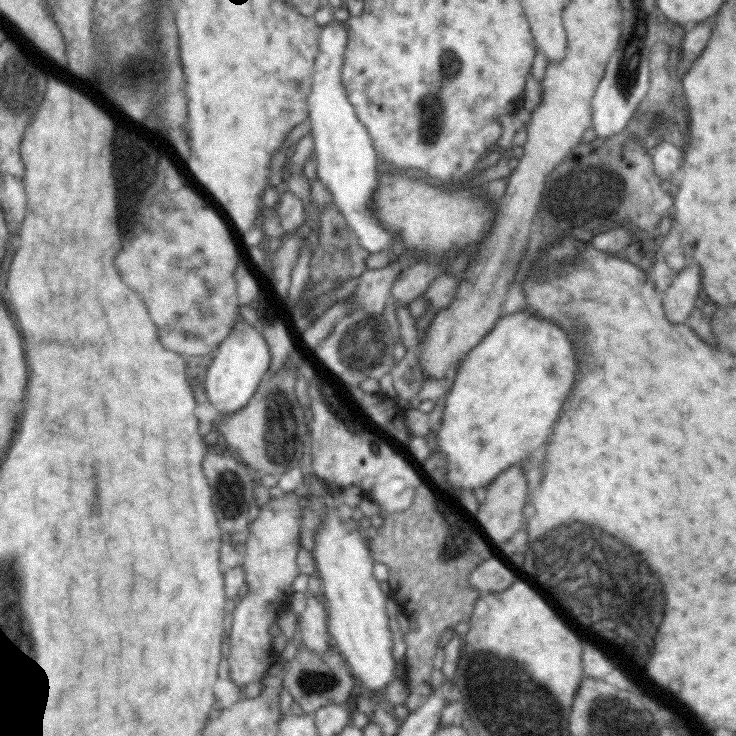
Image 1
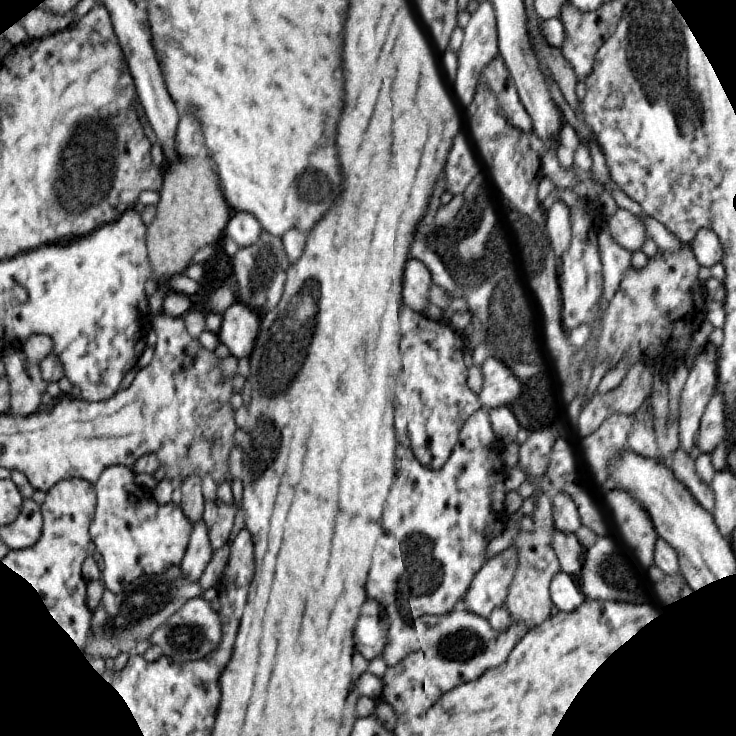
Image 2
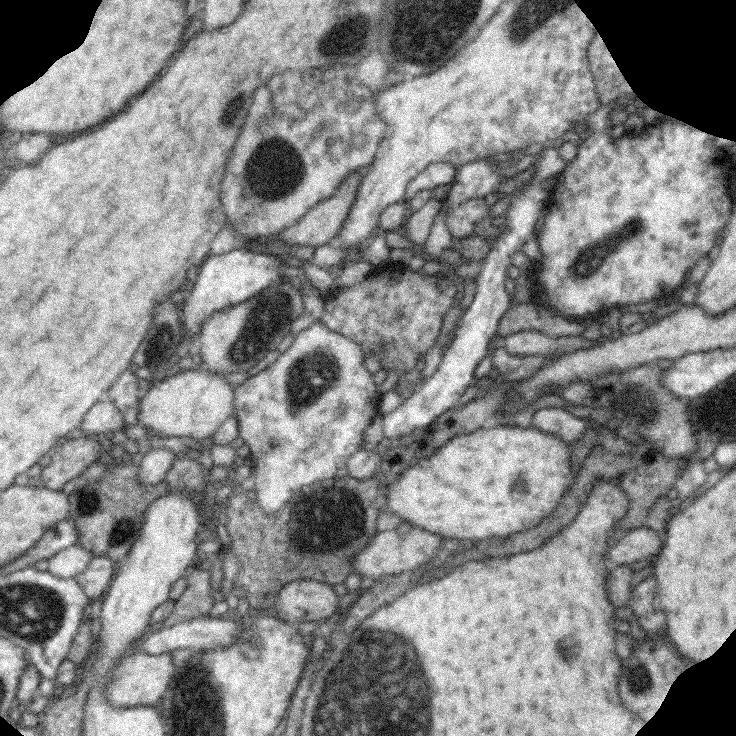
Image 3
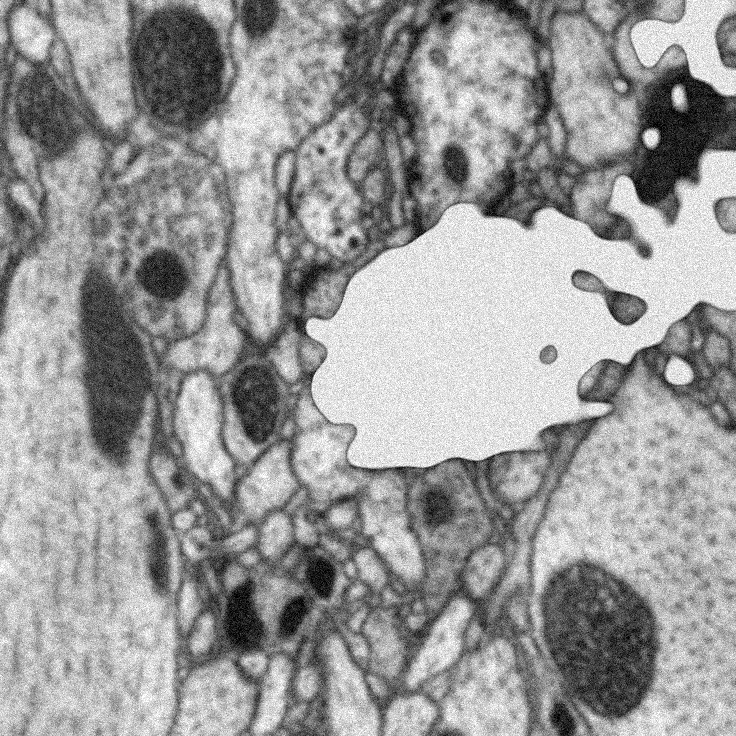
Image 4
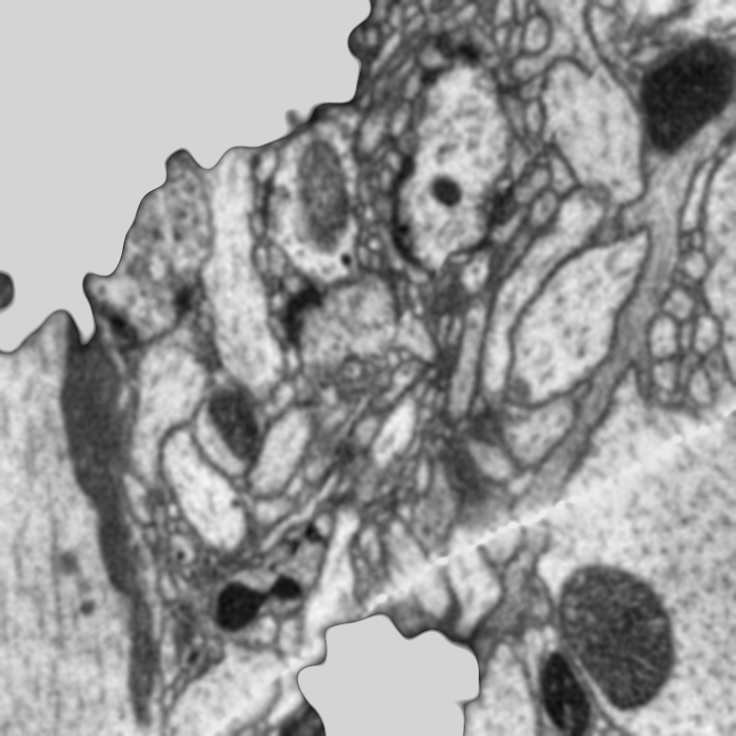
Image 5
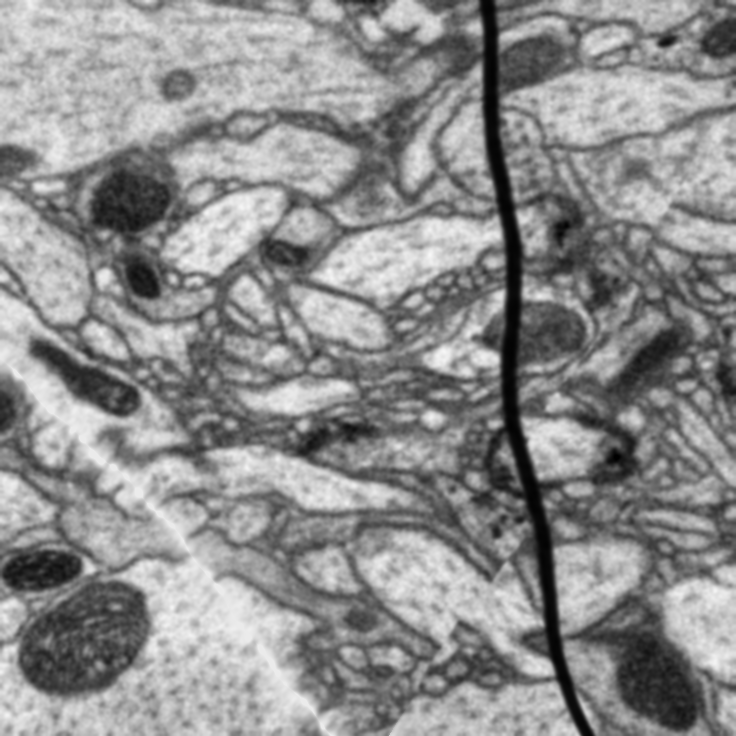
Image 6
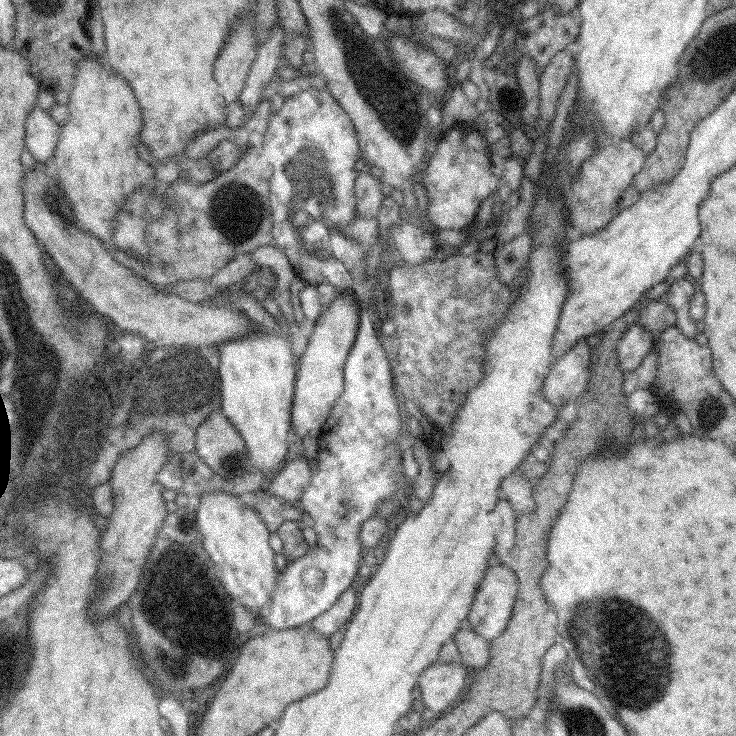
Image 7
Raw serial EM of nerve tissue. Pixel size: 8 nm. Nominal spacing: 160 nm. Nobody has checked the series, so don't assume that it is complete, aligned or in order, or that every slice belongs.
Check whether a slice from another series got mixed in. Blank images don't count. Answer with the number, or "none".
2

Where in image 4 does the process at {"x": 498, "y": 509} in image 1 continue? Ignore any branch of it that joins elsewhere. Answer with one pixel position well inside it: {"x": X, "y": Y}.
{"x": 517, "y": 467}

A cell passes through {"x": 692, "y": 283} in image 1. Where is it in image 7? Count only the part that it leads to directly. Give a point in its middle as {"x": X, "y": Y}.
{"x": 632, "y": 350}

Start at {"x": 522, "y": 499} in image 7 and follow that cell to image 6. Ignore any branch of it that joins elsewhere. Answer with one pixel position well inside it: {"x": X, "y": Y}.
{"x": 250, "y": 517}

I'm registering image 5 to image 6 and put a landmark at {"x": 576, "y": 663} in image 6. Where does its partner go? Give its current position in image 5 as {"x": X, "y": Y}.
{"x": 682, "y": 146}

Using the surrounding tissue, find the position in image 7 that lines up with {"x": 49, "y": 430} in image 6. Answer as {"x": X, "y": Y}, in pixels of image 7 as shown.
{"x": 415, "y": 698}

